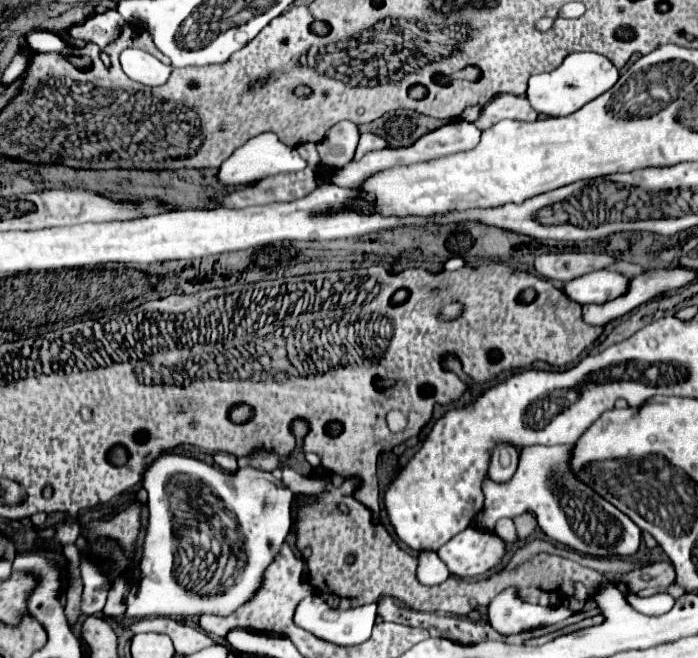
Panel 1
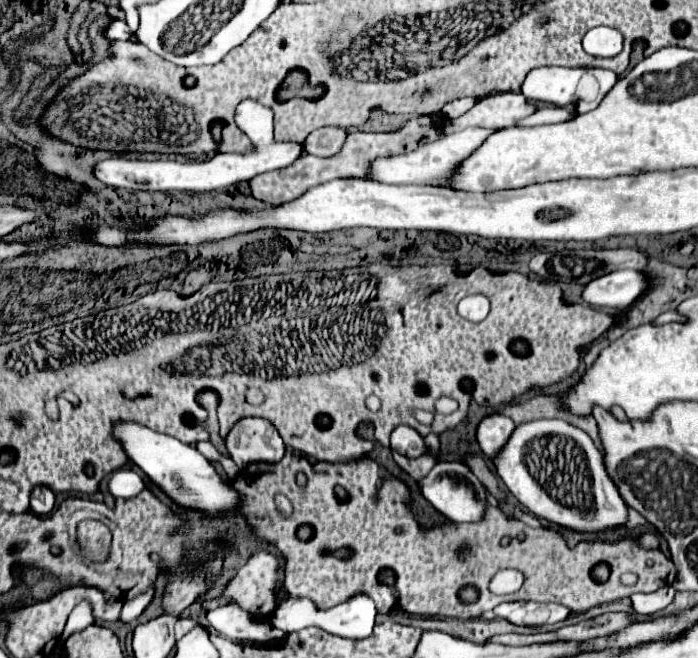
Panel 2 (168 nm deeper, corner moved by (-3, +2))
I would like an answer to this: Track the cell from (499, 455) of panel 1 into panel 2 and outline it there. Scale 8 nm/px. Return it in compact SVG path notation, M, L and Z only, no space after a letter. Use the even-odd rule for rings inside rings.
M493 413L481 419L477 427L477 441L481 451L491 459L509 439L511 429L515 429L515 423L501 413Z

